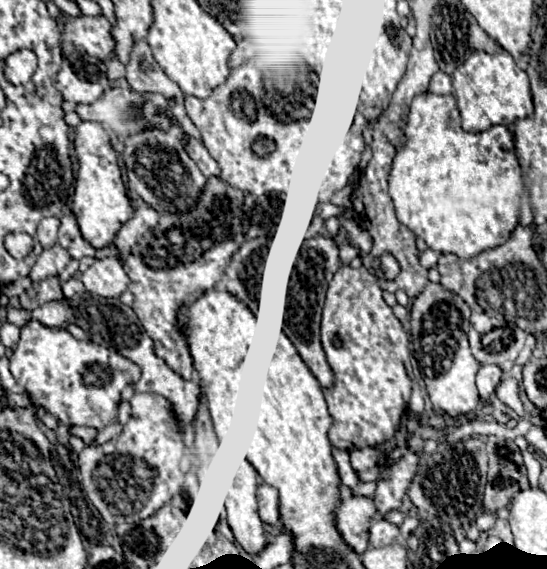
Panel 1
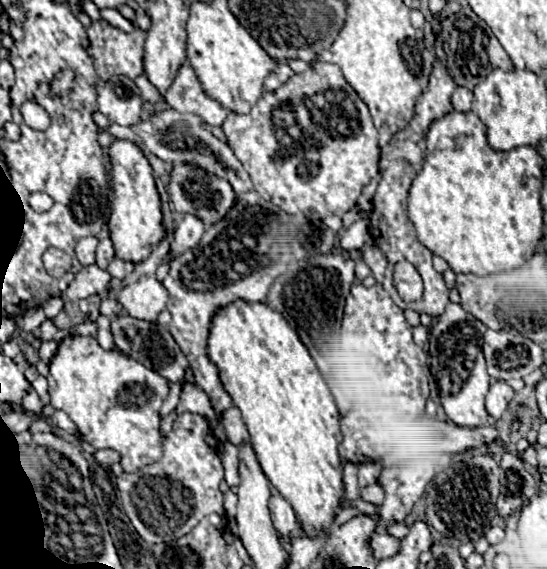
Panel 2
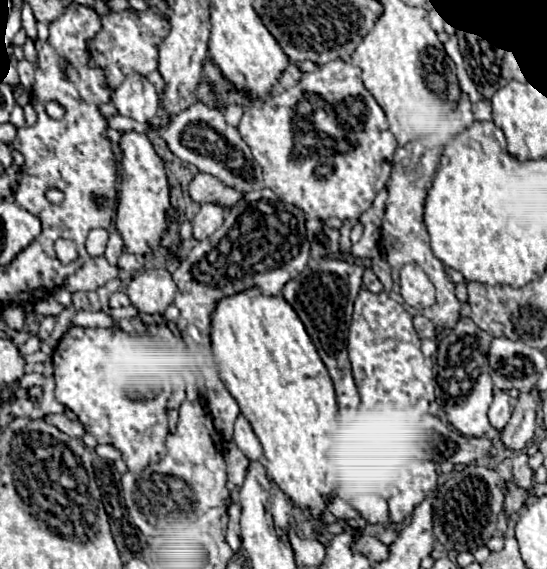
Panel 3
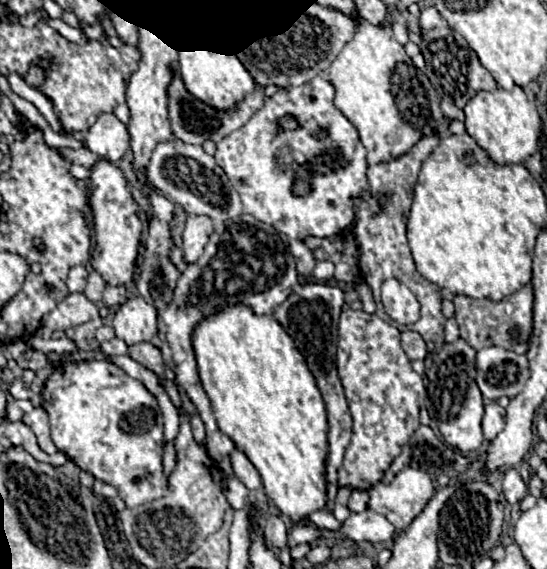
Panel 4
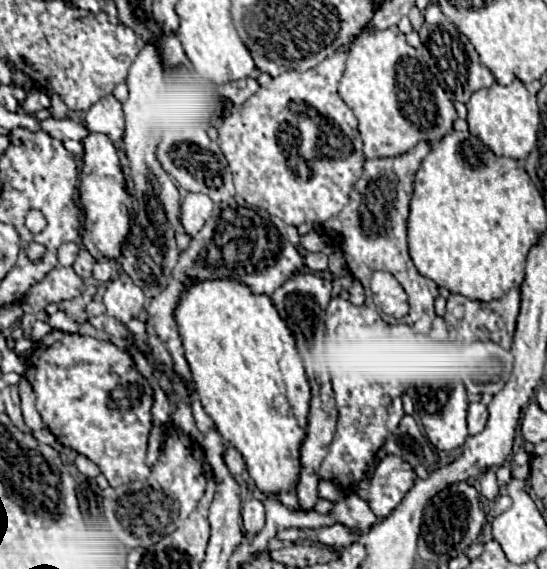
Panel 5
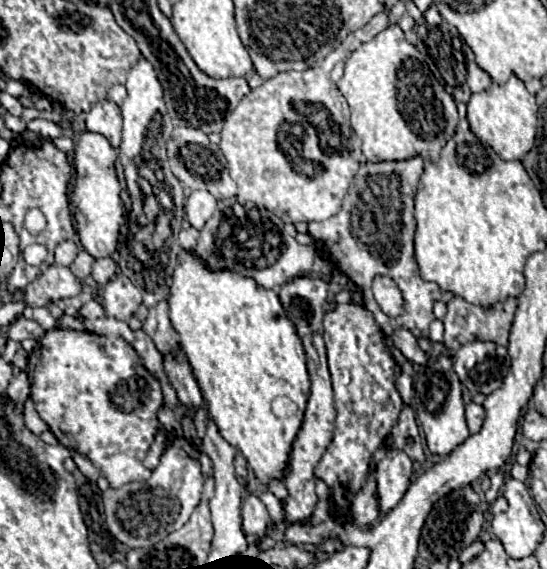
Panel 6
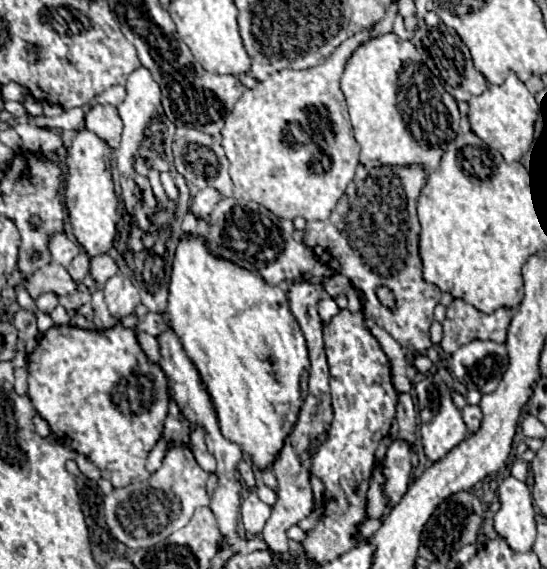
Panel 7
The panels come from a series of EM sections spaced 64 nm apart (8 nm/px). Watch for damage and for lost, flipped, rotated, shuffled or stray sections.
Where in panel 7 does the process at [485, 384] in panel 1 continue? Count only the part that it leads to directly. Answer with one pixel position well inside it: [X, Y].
[472, 416]

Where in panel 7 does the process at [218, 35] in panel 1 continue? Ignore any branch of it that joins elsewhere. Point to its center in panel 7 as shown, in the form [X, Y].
[208, 21]

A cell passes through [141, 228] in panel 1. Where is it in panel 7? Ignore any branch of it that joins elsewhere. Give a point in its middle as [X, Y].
[204, 203]

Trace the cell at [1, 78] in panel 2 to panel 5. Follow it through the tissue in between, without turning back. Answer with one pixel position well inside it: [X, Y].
[5, 97]

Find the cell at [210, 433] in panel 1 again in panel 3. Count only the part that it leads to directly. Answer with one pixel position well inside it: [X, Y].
[274, 565]

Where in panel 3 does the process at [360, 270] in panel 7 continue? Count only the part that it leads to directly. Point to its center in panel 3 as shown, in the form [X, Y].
[407, 238]

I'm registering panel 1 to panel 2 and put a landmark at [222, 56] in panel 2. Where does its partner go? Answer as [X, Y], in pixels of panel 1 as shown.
[183, 36]

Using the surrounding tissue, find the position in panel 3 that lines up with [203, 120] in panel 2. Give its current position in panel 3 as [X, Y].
[220, 118]

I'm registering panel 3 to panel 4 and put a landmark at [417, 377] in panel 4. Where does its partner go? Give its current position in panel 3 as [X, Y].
[427, 362]

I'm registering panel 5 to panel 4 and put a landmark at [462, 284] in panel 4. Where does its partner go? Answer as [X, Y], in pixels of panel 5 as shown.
[454, 280]

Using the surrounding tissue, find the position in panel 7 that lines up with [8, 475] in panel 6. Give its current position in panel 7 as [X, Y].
[8, 475]

